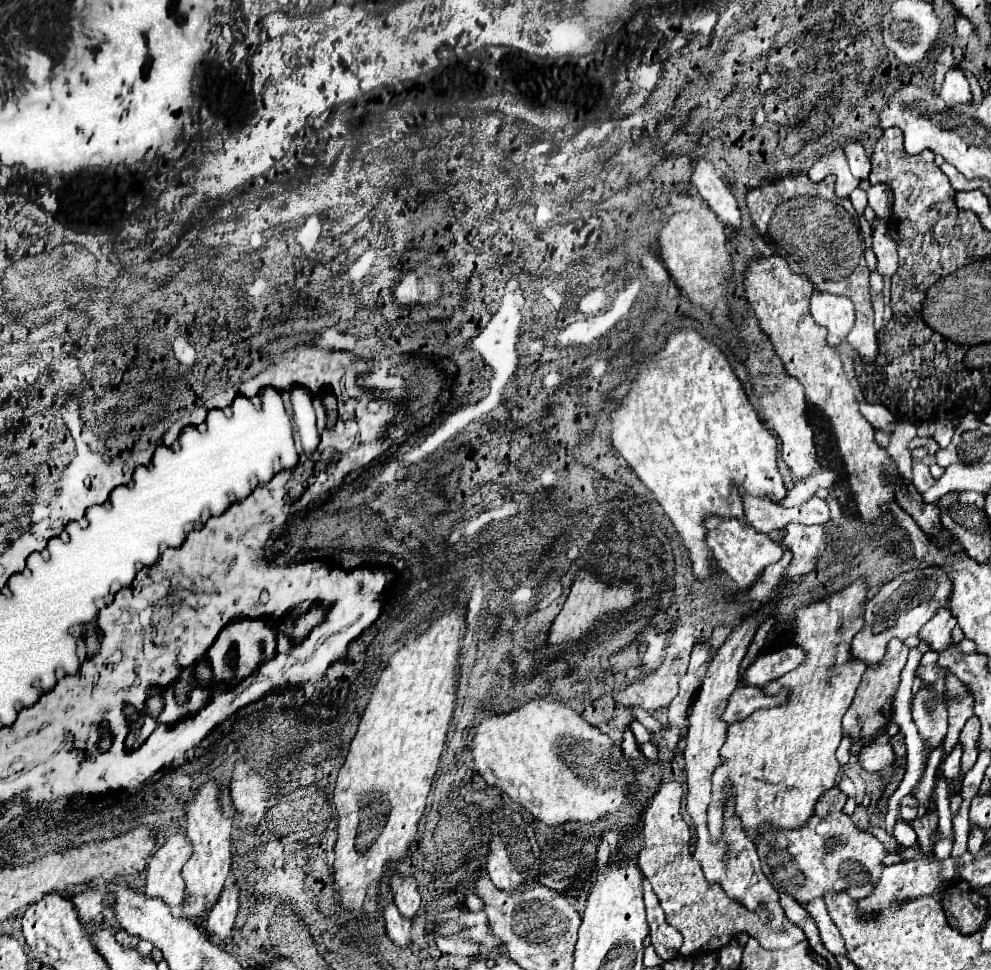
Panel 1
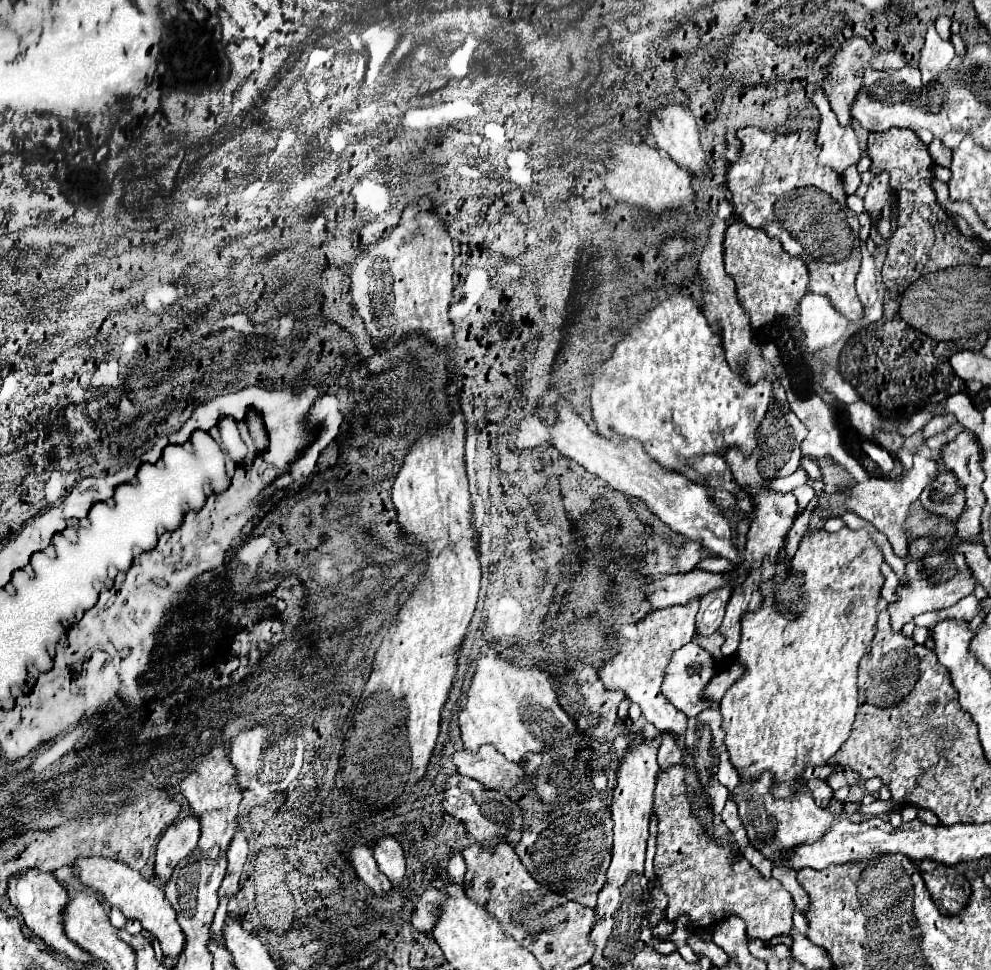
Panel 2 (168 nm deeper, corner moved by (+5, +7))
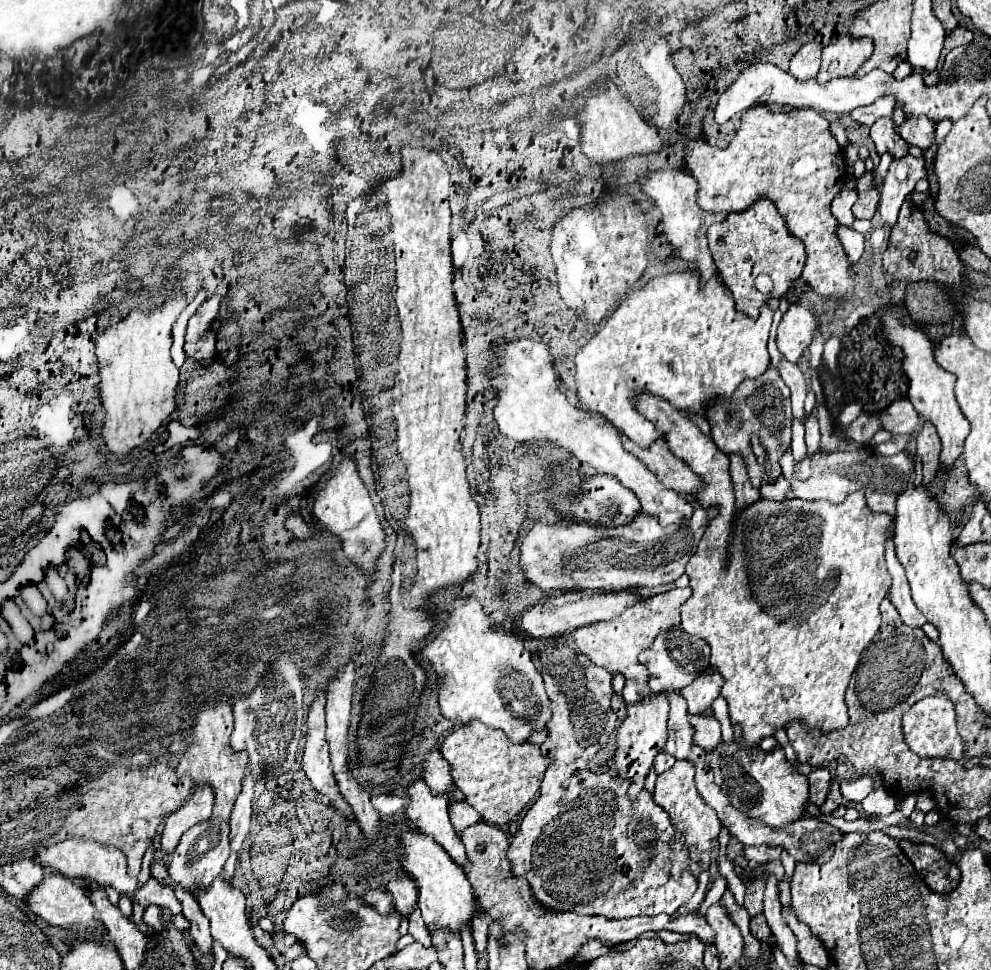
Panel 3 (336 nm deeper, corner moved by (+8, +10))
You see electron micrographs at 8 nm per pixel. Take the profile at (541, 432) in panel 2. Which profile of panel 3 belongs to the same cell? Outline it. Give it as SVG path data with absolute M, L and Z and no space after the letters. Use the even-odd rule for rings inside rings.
M522 338L510 346L504 346L502 354L498 356L498 372L492 372L490 380L498 390L494 418L498 422L500 434L516 442L552 442L568 450L580 462L594 468L598 474L610 474L618 478L622 486L636 494L642 510L650 516L656 516L662 526L690 522L694 506L676 490L664 488L658 476L622 446L622 436L618 434L616 426L612 426L612 422L602 414L588 414L584 410L578 410L568 400L568 396L562 392L556 362L546 344Z

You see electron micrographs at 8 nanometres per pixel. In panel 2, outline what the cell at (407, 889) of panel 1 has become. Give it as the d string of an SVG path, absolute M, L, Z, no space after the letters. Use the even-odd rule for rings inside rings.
M379 835L371 843L371 851L375 855L375 861L381 873L385 873L393 885L399 885L405 875L405 859L403 859L403 849L397 843L397 839L389 835Z

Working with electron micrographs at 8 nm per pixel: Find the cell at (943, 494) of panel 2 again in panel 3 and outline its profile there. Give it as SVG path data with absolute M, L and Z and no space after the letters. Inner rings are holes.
M924 424L918 432L918 458L922 460L922 466L924 466L924 480L922 480L922 486L930 488L930 482L938 476L938 460L940 460L940 442L938 442L938 434L934 430L934 426L930 424Z

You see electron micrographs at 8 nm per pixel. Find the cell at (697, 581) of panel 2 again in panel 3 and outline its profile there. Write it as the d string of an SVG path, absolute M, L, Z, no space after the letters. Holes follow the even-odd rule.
M582 590L582 592L564 592L560 596L552 596L548 600L540 600L536 606L526 610L520 616L520 628L528 632L530 638L548 638L548 636L560 636L568 634L576 628L602 622L602 620L612 620L618 614L626 610L626 606L632 606L636 602L642 602L646 598L640 596L638 590Z

